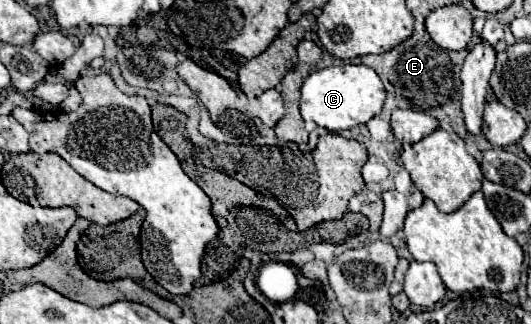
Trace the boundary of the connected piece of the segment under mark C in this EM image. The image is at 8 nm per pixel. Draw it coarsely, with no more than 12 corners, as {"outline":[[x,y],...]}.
{"outline":[[365,65],[313,71],[301,115],[331,133],[375,117],[385,101]]}

